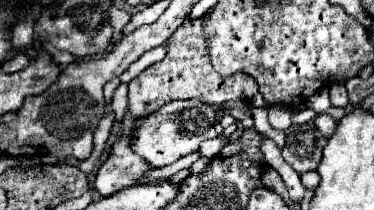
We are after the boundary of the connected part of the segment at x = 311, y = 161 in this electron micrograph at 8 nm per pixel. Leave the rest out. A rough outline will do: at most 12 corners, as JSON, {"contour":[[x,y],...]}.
{"contour":[[288,132],[282,158],[298,172],[316,170],[328,138]]}

